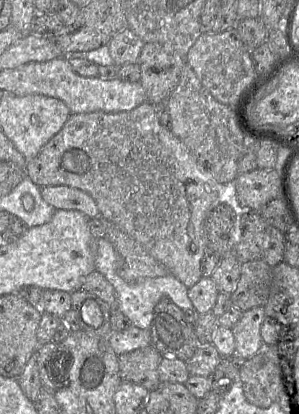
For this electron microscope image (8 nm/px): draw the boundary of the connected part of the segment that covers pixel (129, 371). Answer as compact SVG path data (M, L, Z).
M148 345L118 356L118 366L122 382L140 385L148 391L160 389L158 366L161 354Z

